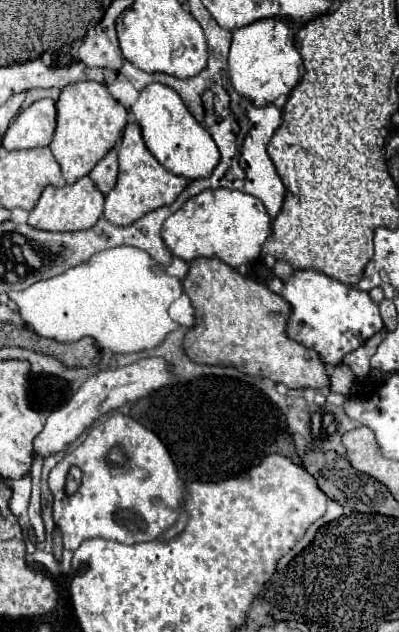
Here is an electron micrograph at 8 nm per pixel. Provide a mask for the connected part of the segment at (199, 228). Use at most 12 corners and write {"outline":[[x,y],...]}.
{"outline":[[206,189],[162,225],[186,263],[238,269],[260,255],[272,221],[260,199]]}

